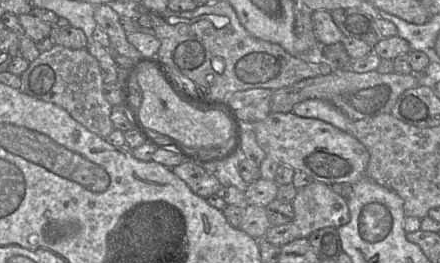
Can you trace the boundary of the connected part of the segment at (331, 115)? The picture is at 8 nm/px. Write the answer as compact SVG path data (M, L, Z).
M320 99L304 100L294 105L291 112L301 117L323 120L343 131L350 132L352 120L329 102Z

